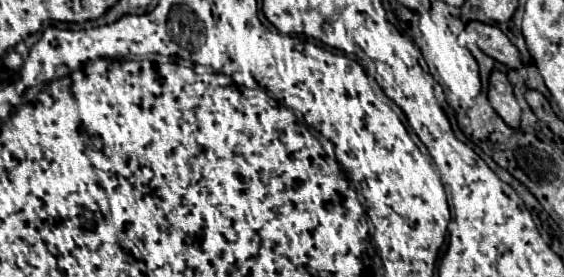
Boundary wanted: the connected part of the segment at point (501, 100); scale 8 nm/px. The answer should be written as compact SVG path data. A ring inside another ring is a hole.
M495 79L489 85L489 103L495 109L495 113L509 125L509 127L517 127L519 125L519 117L521 117L521 109L519 103L513 95L513 87L505 83L505 79Z

